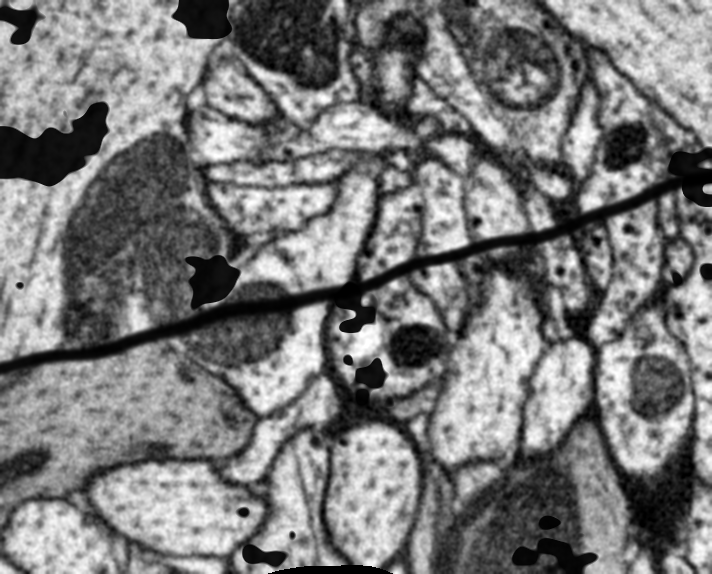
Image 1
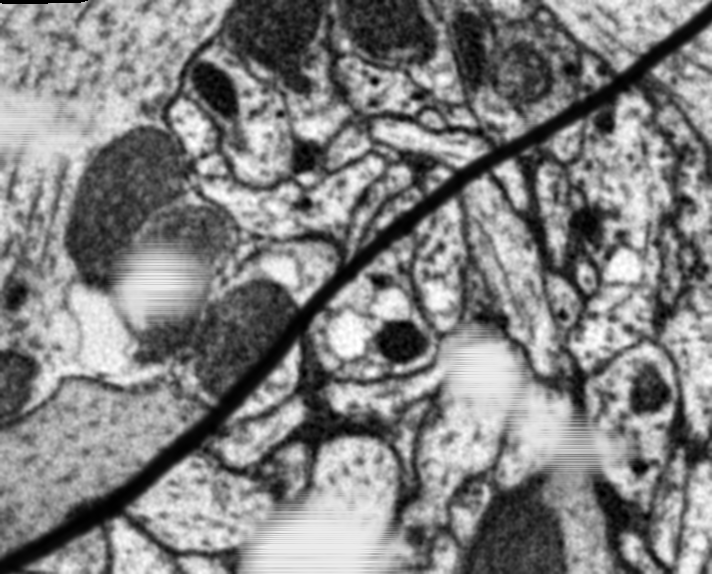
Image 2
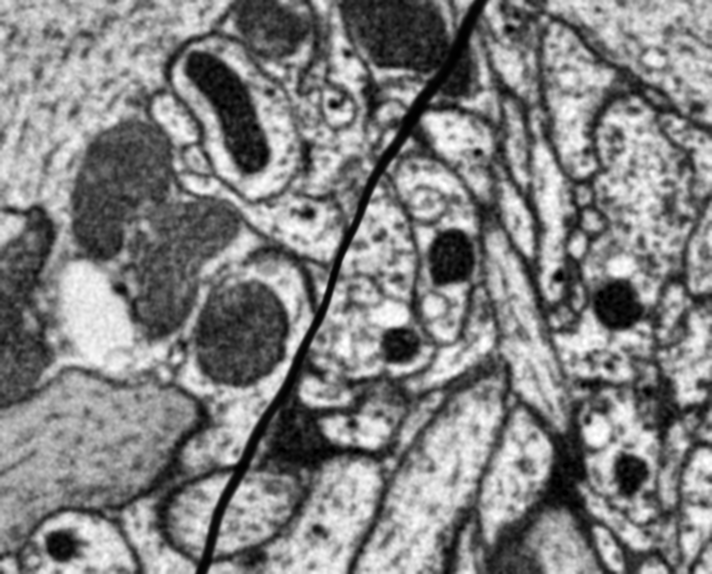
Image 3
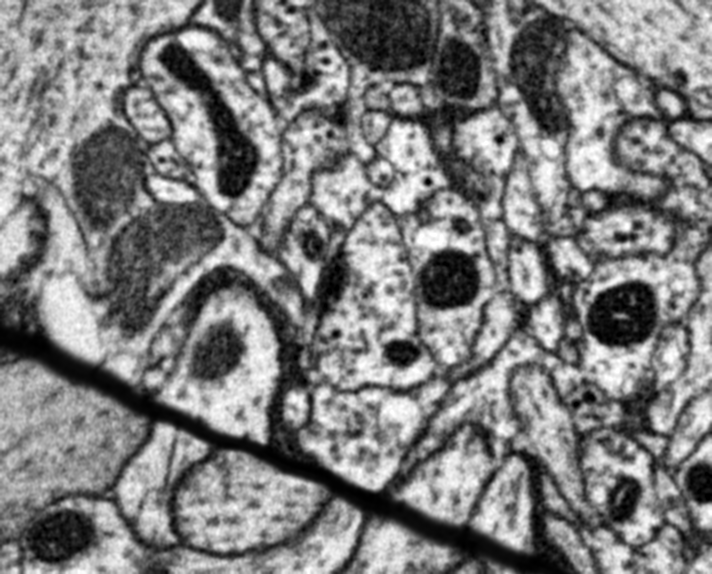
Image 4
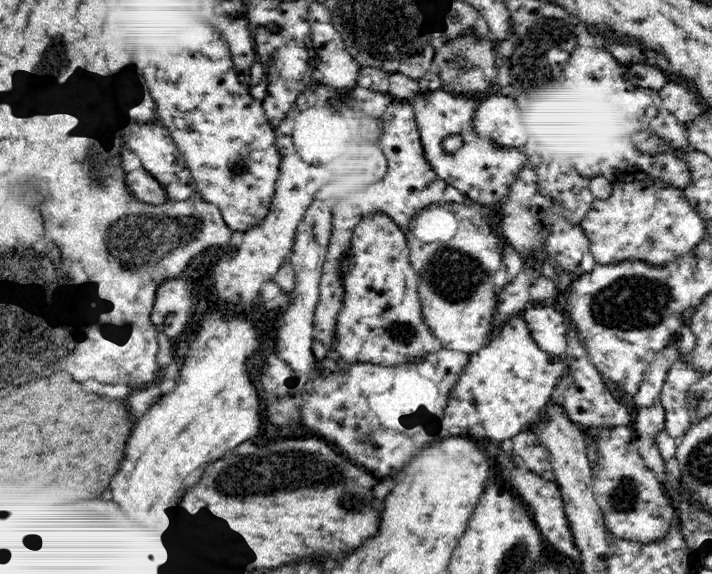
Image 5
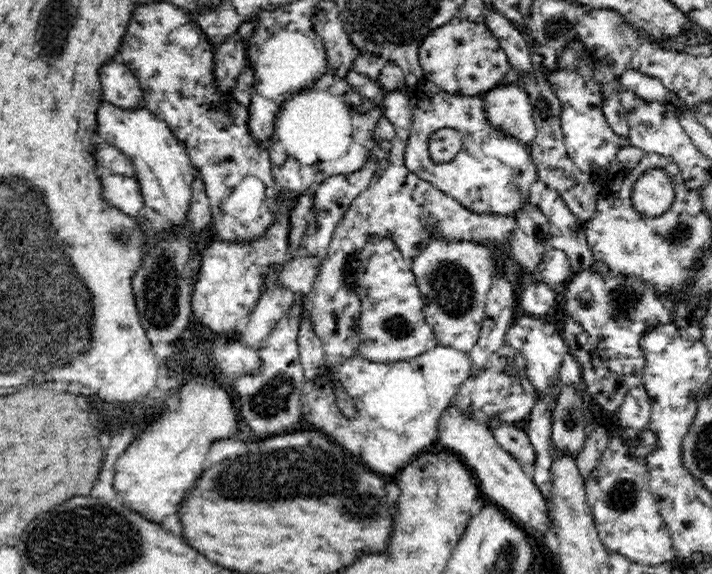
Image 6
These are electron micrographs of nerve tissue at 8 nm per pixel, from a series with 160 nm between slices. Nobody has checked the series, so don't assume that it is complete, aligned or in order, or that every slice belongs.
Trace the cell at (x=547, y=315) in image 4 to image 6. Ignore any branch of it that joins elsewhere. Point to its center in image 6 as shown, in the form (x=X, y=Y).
(x=543, y=345)

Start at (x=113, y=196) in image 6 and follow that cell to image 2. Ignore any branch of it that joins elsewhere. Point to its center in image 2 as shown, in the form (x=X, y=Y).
(x=288, y=212)

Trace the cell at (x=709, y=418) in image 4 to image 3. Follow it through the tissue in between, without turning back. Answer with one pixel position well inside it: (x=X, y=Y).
(x=679, y=439)

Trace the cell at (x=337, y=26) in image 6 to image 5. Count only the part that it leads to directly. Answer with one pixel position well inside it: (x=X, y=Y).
(x=341, y=70)

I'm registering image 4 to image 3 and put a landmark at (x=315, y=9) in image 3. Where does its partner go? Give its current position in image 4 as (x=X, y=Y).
(x=295, y=5)

